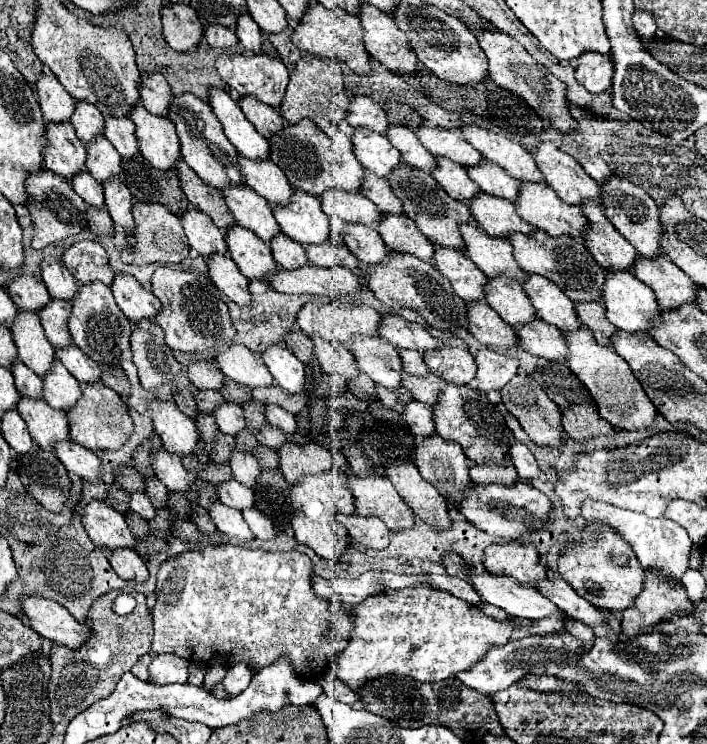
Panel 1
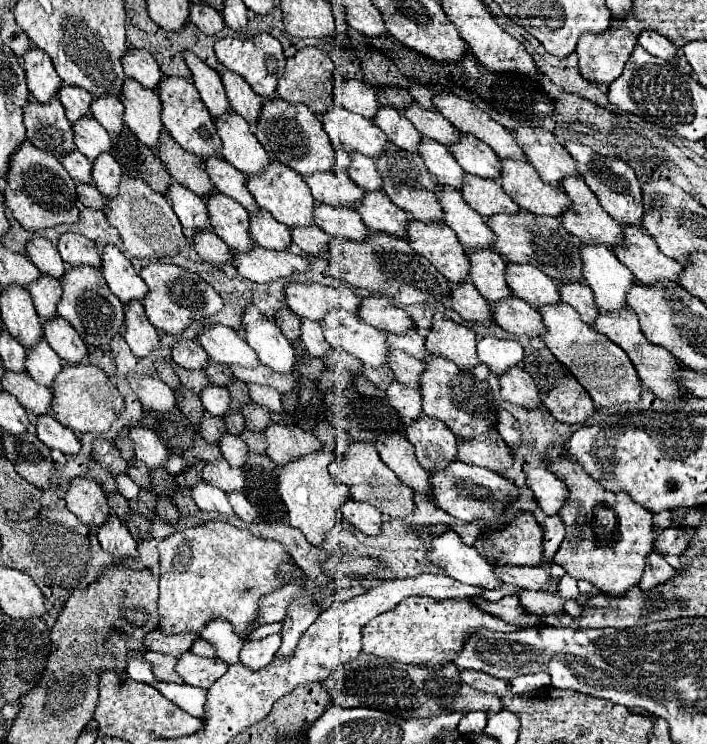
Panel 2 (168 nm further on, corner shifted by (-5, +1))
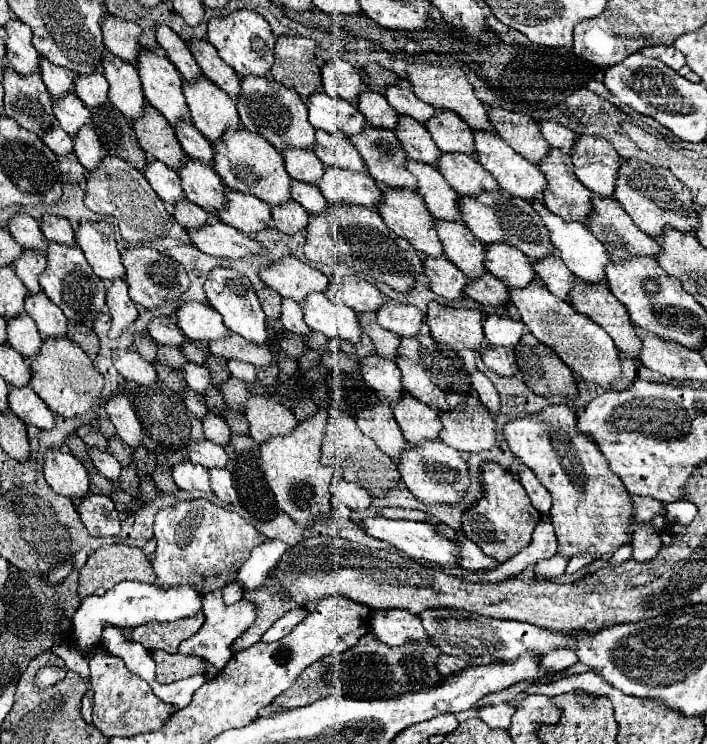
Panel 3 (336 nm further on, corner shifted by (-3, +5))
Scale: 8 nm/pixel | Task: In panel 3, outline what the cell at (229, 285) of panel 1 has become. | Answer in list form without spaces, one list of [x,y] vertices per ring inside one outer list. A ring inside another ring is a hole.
[[[177,201],[173,205],[173,217],[179,225],[183,227],[197,227],[197,225],[205,225],[207,223],[207,211],[201,209],[199,205],[195,205],[193,201]]]

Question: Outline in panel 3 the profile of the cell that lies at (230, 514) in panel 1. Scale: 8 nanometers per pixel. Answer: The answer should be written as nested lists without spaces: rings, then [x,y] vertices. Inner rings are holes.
[[[191,461],[177,463],[173,467],[171,475],[173,475],[173,481],[177,483],[179,489],[199,489],[199,491],[209,489],[207,469],[201,465],[193,465]]]

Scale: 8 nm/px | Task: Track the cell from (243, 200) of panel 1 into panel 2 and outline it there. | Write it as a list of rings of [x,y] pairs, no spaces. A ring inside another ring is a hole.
[[[211,157],[205,161],[205,165],[207,165],[207,173],[219,193],[225,193],[227,197],[241,203],[251,215],[257,215],[261,211],[259,205],[255,203],[251,191],[247,189],[247,177],[243,173],[239,173],[231,163]]]

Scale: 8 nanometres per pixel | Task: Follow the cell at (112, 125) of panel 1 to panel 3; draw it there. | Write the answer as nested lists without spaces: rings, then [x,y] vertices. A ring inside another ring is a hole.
[[[101,73],[77,75],[73,83],[75,83],[75,95],[83,101],[85,107],[97,107],[107,103],[107,81]]]

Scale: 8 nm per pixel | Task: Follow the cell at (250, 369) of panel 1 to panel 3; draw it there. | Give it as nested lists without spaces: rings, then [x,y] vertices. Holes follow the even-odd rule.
[[[187,301],[179,305],[175,315],[179,329],[189,339],[211,341],[211,339],[221,339],[229,333],[229,329],[225,329],[225,323],[221,321],[221,315],[209,305]]]

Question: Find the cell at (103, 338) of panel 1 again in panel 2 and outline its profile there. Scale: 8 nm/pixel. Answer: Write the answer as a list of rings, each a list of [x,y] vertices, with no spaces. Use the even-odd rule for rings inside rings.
[[[81,265],[79,269],[67,269],[67,273],[61,279],[61,285],[63,285],[63,297],[57,305],[59,317],[67,319],[87,345],[109,351],[111,339],[115,335],[125,335],[125,307],[107,289],[107,283],[103,281],[101,271],[85,265]]]

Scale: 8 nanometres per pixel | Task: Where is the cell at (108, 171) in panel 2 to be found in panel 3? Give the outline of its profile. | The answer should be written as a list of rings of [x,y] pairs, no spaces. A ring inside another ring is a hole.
[[[83,125],[79,129],[79,133],[75,135],[73,143],[75,143],[73,151],[75,151],[79,163],[85,169],[95,169],[95,165],[99,165],[99,161],[103,157],[103,149],[101,149],[97,133],[89,125]]]

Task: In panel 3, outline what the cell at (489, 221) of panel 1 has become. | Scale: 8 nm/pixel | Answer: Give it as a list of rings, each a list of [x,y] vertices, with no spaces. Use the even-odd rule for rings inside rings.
[[[443,153],[437,159],[437,169],[459,195],[481,193],[481,189],[499,189],[493,175],[465,153]]]

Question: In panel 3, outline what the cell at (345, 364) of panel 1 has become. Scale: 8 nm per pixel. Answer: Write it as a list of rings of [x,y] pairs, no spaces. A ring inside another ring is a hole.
[[[281,299],[281,323],[287,331],[297,333],[297,335],[307,335],[309,327],[303,321],[303,313],[301,313],[301,305],[293,299]]]

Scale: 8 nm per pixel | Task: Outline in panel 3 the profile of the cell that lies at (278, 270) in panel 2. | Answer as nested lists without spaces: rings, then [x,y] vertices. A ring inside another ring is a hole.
[[[215,221],[197,229],[187,229],[189,241],[203,253],[213,257],[229,257],[239,259],[245,255],[259,253],[263,247],[255,239],[243,235],[241,231]]]

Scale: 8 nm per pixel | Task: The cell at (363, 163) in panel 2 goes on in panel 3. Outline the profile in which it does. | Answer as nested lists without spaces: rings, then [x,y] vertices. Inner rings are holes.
[[[315,129],[313,151],[325,165],[339,165],[351,171],[363,171],[365,167],[359,151],[341,133],[329,133],[325,129]]]

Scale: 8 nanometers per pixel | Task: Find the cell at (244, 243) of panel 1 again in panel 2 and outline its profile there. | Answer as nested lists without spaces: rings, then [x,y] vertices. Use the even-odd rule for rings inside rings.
[[[211,195],[207,199],[207,209],[211,211],[213,231],[235,251],[249,253],[255,249],[255,241],[249,233],[249,213],[233,199],[219,195]]]

